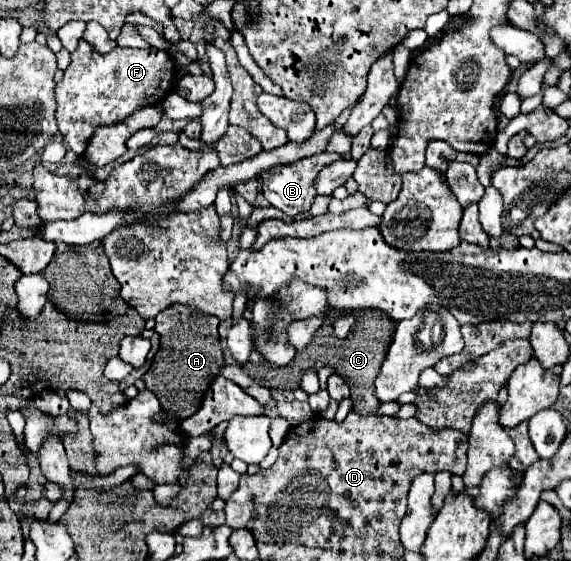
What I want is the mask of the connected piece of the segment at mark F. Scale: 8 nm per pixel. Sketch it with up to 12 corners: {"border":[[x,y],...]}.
{"border":[[79,40],[55,88],[81,156],[95,128],[175,88],[155,48],[97,54]]}

